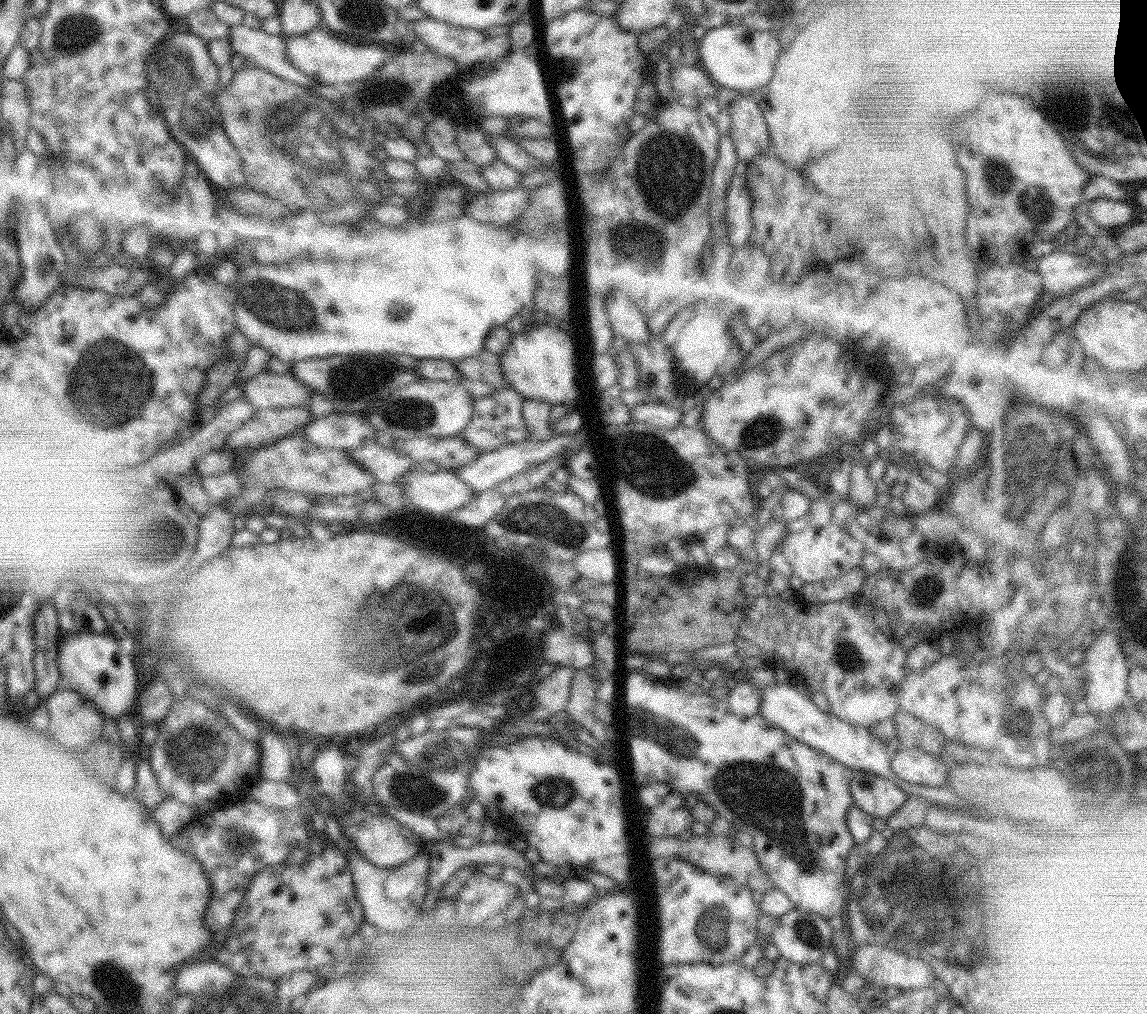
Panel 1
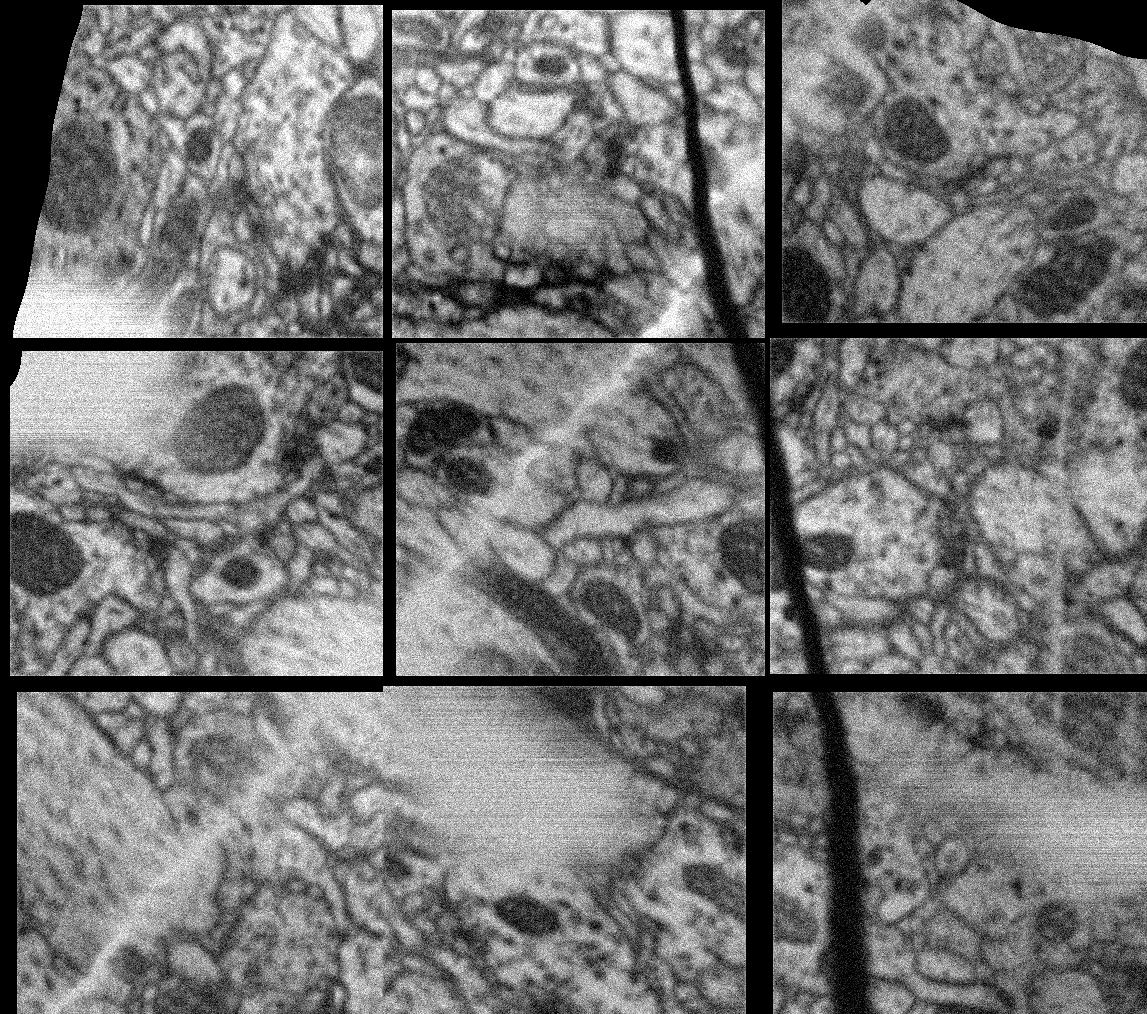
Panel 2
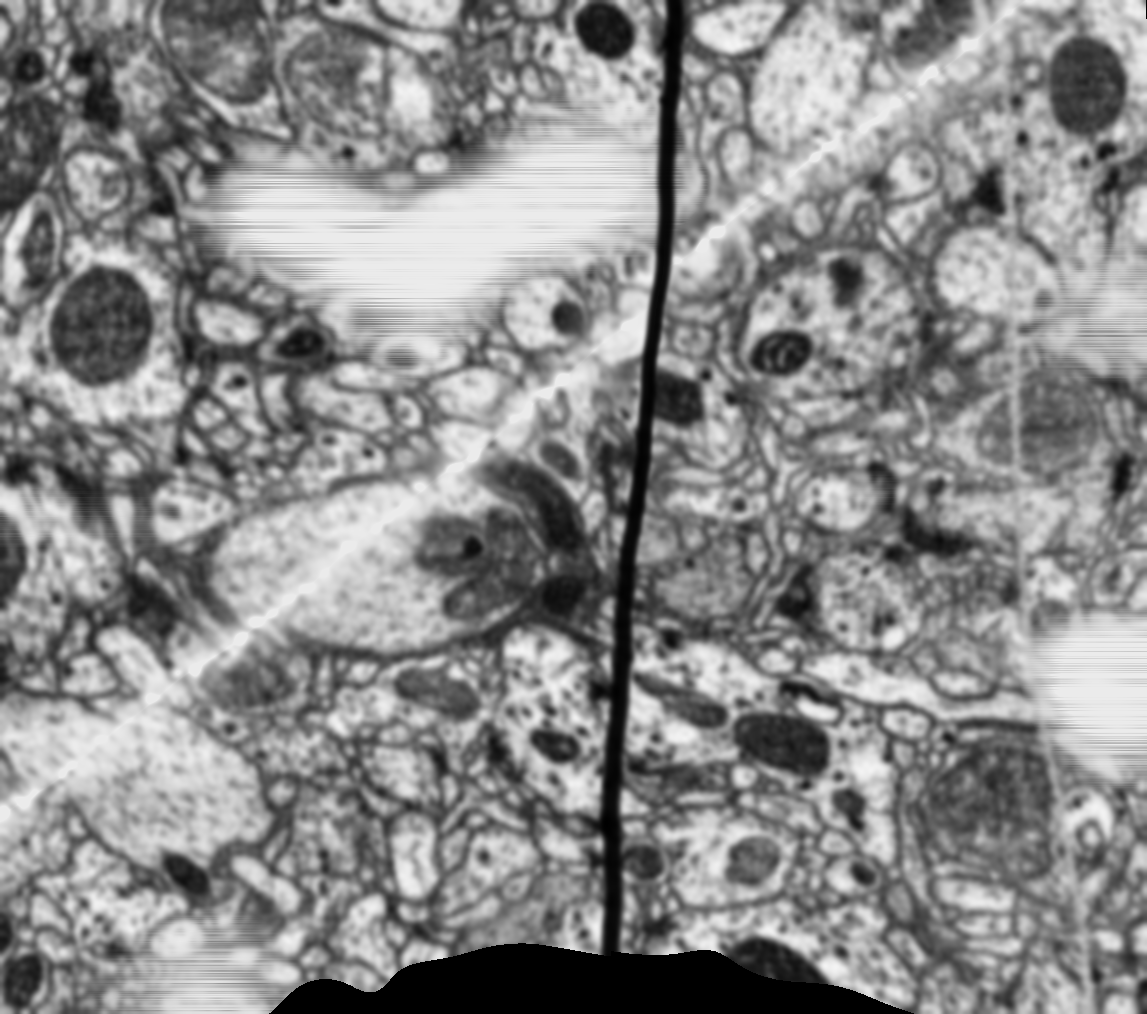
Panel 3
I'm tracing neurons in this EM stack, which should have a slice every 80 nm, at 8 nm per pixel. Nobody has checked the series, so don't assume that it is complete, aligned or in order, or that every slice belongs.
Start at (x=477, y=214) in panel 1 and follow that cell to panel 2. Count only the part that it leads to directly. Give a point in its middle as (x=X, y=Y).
(x=640, y=292)

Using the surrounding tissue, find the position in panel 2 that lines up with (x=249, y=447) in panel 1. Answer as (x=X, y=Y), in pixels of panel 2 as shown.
(x=331, y=498)

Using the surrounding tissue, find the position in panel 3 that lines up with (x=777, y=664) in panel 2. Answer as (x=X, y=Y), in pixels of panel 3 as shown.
(x=698, y=500)

